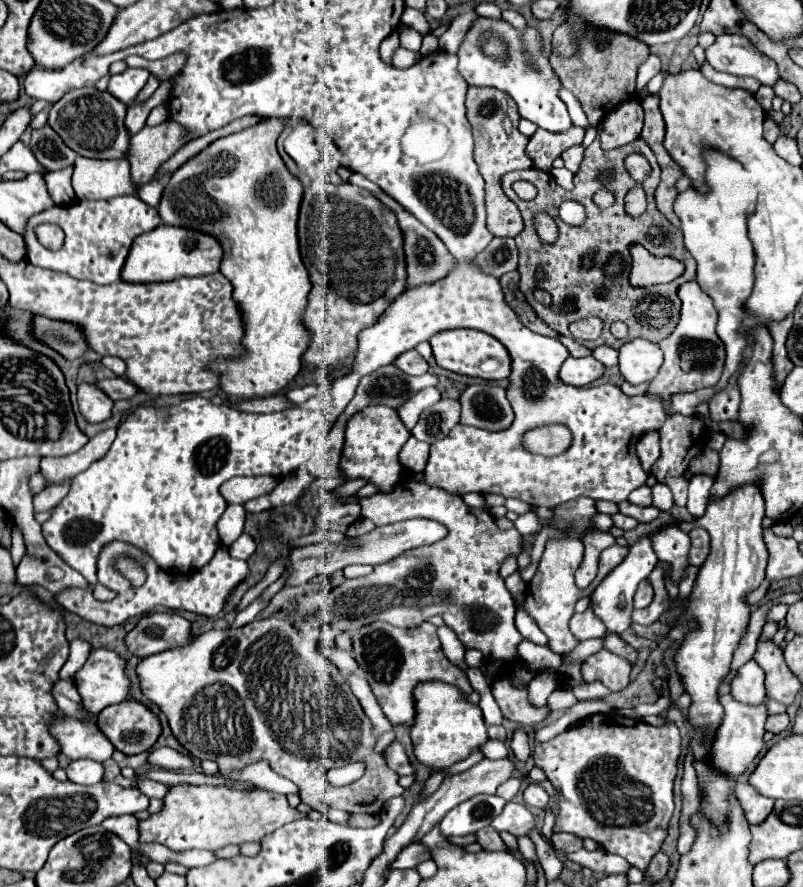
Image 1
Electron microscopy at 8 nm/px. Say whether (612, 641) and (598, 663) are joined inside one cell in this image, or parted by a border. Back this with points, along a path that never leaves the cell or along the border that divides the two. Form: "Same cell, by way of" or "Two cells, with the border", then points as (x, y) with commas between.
Two cells, with the border (604, 647), (607, 648), (607, 650), (614, 652), (615, 654), (624, 656), (625, 658), (627, 658), (627, 660), (629, 660), (629, 662), (632, 665)

